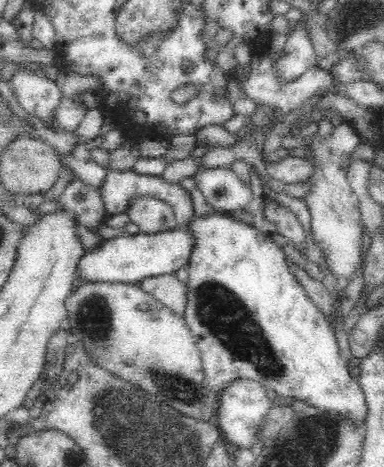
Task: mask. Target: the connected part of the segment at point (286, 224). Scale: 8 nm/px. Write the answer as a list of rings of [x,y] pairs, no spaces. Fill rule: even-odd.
[[[270,197],[266,202],[265,215],[276,225],[278,234],[282,234],[286,240],[293,242],[300,252],[306,252],[306,233],[302,229],[298,216],[288,206]]]

